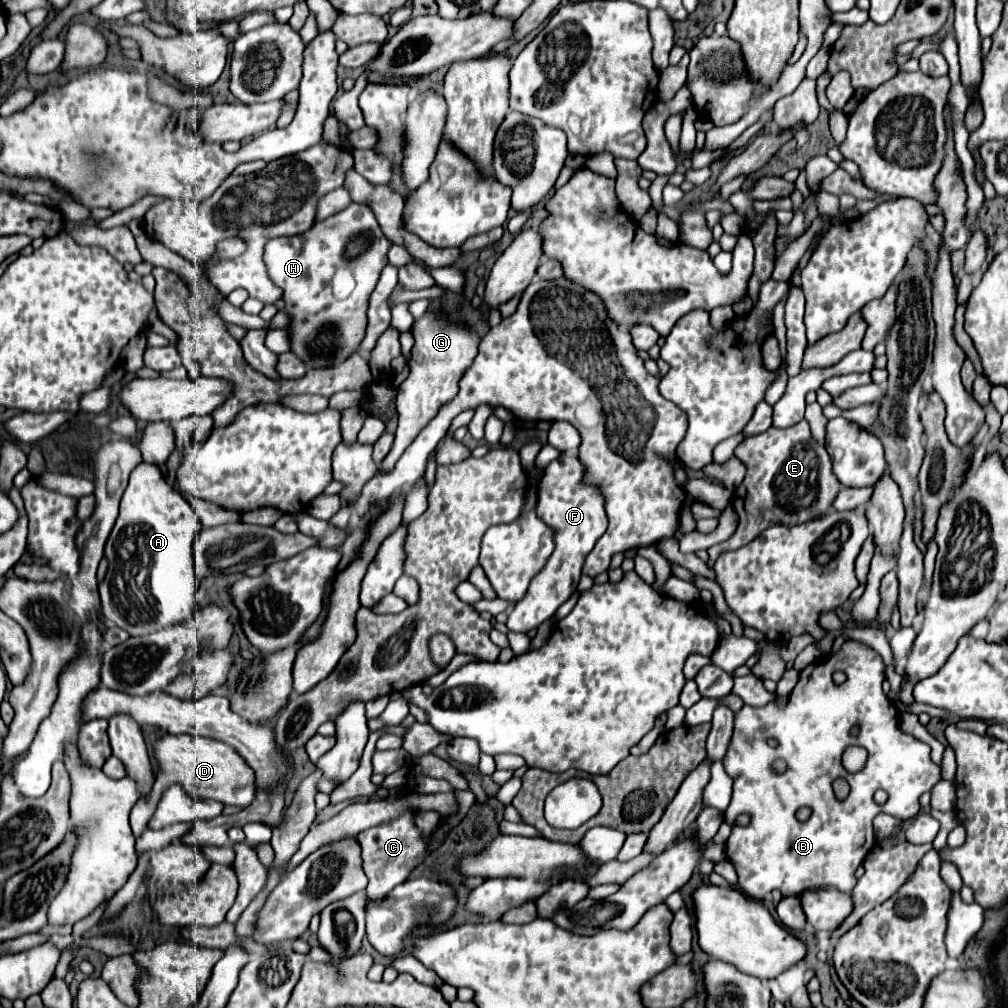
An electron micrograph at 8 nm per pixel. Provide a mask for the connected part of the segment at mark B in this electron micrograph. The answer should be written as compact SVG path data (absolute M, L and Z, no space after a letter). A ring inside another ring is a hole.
M846 640L842 650L826 660L808 664L799 673L798 684L790 692L788 706L780 708L774 702L762 708L744 706L736 712L734 736L730 748L724 756L724 768L734 780L734 794L724 820L732 822L732 834L726 842L726 856L736 866L738 884L750 896L764 900L774 888L786 894L800 894L802 890L814 888L836 888L840 892L850 892L856 886L854 872L864 862L870 848L876 844L872 820L876 814L886 812L900 820L912 820L920 812L920 796L942 780L940 768L930 760L930 746L918 738L900 730L898 710L892 700L884 698L882 692L884 666L882 658L862 642ZM842 670L846 674L844 684L834 684L832 674ZM852 728L858 728L858 734L852 736ZM768 738L778 742L776 748L768 746ZM848 746L864 746L868 750L868 762L864 770L850 774L842 768L842 752ZM774 760L786 760L788 768L784 774L772 772ZM846 778L850 784L850 794L844 800L836 800L832 792L832 780ZM884 790L888 800L884 806L874 802L874 792ZM802 806L812 810L806 822L798 822L794 812ZM740 814L750 816L748 826L738 826L736 818Z

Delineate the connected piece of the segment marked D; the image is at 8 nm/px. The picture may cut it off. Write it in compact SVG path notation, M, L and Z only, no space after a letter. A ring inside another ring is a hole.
M190 734L180 736L160 736L156 742L156 758L160 762L160 772L156 776L150 794L138 800L130 812L129 822L136 838L142 835L148 824L148 818L156 810L162 792L170 784L182 784L184 790L192 798L204 798L204 800L220 800L226 806L250 806L256 798L256 782L254 782L254 770L248 766L248 762L228 744L212 740L212 738L200 738Z

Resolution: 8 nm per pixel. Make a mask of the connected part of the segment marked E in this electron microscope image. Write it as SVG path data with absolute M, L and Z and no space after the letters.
M800 420L790 428L772 426L762 434L746 438L746 442L736 448L736 458L746 464L746 478L740 488L736 488L732 502L738 514L738 528L732 538L722 542L720 546L708 548L708 567L713 567L716 558L724 550L738 550L746 546L770 526L796 526L824 516L832 508L842 488L832 470L826 448L812 440L806 420Z

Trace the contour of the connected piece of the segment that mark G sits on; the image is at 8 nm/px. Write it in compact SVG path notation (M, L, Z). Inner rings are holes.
M432 308L426 310L426 314L414 322L412 326L414 336L414 348L410 356L410 374L400 384L398 396L396 396L396 410L398 410L398 430L396 440L386 456L382 470L392 470L400 454L412 444L416 434L438 414L440 406L452 398L458 390L460 374L472 364L472 358L478 354L480 336L472 330L468 322L452 320L444 308Z

